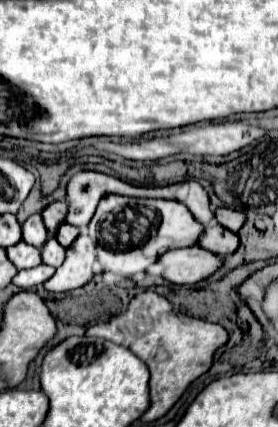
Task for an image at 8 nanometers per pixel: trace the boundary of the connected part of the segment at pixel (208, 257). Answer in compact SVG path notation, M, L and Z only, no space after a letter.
M201 247L165 251L157 263L163 267L163 279L169 283L197 283L219 269L221 259Z

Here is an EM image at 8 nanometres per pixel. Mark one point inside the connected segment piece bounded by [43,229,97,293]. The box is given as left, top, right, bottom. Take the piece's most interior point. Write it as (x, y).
(77, 269)

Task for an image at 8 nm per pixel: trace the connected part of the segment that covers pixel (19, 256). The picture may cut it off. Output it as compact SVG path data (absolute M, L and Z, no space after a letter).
M17 243L15 247L7 247L7 257L11 259L11 263L17 267L17 269L27 269L27 267L35 267L41 263L41 257L39 257L39 249L37 247L31 247L27 243Z

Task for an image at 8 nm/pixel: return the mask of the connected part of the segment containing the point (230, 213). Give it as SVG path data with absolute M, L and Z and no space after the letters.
M219 207L215 211L215 221L223 227L227 227L229 231L237 233L241 229L241 225L245 223L245 215L239 213L239 211L233 211L233 209L227 209L227 207Z

